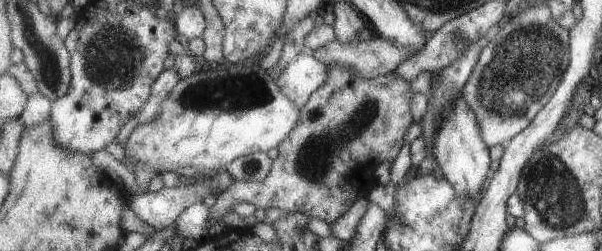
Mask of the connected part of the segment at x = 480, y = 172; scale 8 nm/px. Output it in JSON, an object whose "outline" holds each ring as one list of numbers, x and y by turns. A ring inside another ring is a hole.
{"outline":[[463,96,446,114,435,141,435,156,443,176,451,182,455,192,459,193,463,200,469,200,478,194,482,195,487,188,489,178,492,177,490,147,483,140,483,132,480,129,478,117]]}

